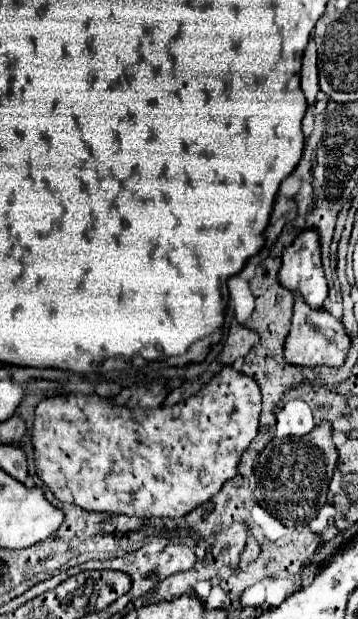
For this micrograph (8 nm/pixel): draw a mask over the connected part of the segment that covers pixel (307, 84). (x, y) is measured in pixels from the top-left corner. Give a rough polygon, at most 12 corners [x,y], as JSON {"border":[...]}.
{"border":[[309,40],[303,52],[301,88],[309,106],[315,104],[317,50]]}

